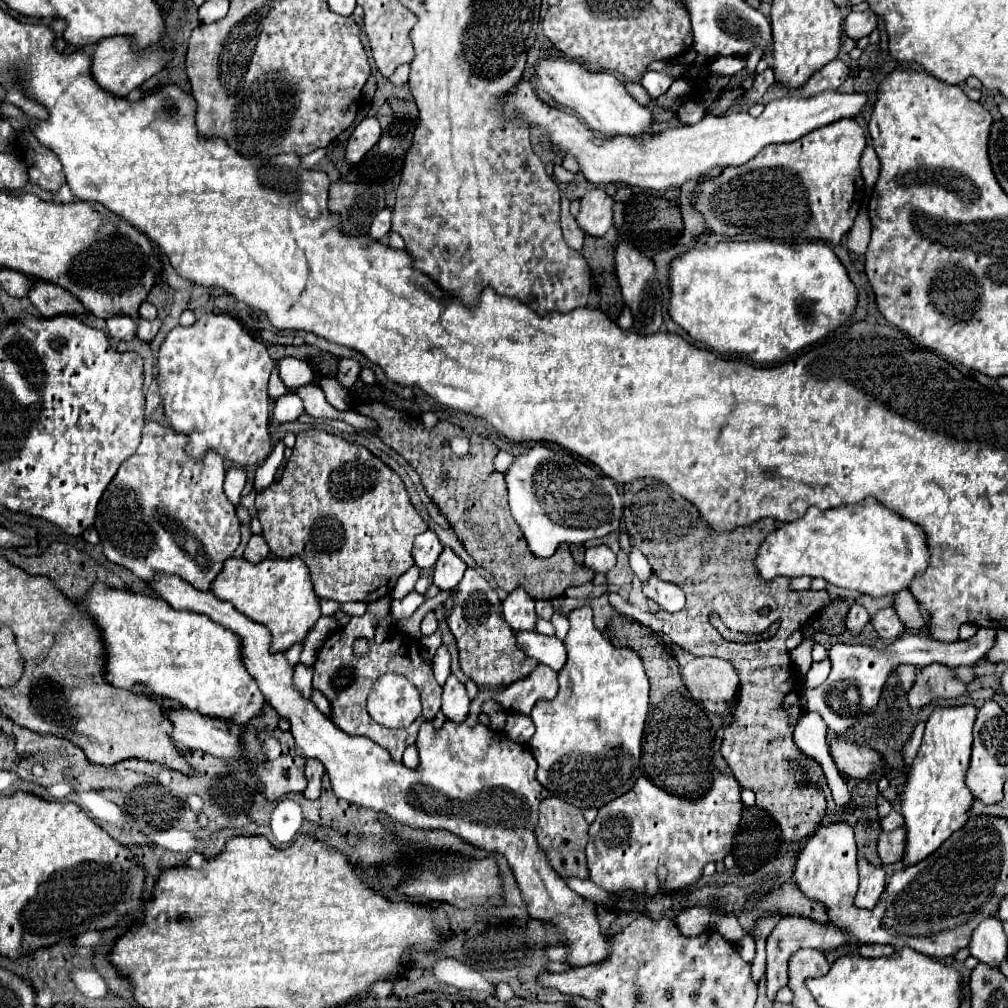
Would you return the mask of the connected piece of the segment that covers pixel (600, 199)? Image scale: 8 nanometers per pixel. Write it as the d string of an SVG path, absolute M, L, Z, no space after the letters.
M590 189L582 197L582 207L578 213L578 225L584 233L592 237L604 237L614 219L614 199L606 195L604 189Z

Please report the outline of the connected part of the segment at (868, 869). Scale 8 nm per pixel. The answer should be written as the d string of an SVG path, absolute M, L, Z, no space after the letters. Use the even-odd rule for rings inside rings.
M858 859L858 871L860 871L860 889L854 897L854 903L860 909L873 909L884 891L886 873L884 869L872 867L866 859Z

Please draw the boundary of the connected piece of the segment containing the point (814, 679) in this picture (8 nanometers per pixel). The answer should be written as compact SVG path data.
M829 657L824 661L814 662L808 672L804 675L807 687L815 688L820 686L827 679L831 670Z

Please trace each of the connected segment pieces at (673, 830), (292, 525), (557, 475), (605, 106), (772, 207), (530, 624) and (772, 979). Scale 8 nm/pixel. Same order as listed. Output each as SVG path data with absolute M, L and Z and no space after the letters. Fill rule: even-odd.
M716 771L708 793L704 793L696 799L670 795L664 789L656 787L650 779L640 777L636 781L634 789L630 789L628 793L624 793L622 797L618 797L614 801L610 801L608 805L600 807L596 821L590 825L590 841L586 847L590 879L612 895L626 893L626 891L642 895L646 891L648 897L654 897L658 893L668 895L672 891L682 891L682 889L694 885L702 877L702 869L706 863L724 861L730 855L732 841L734 841L736 829L740 825L742 807L744 807L740 793L742 793L742 787L736 781L736 777L722 773L722 771ZM658 867L668 869L668 877L664 879L664 883L660 883L660 879L656 875Z
M308 429L308 431L302 431L302 433L296 435L294 453L292 453L290 461L286 463L282 479L272 483L264 491L256 493L256 509L258 509L258 519L262 523L262 537L268 541L270 551L276 557L284 557L284 559L290 557L290 555L298 555L310 569L310 577L312 577L316 595L320 599L332 599L332 601L338 601L338 603L346 603L346 601L372 603L372 601L378 601L380 597L384 597L384 595L390 595L394 585L396 585L396 581L398 581L398 577L414 565L414 561L412 561L412 545L414 545L416 535L428 529L428 525L422 519L422 515L410 503L408 491L406 491L406 487L404 487L404 483L402 483L402 479L400 479L400 475L396 471L392 471L382 459L372 455L366 447L350 443L350 441L338 437L338 435L332 435L332 433L326 433L326 431L318 431L318 429Z
M534 445L524 455L516 457L516 461L506 471L508 497L512 517L524 533L528 547L538 557L550 557L560 543L580 545L590 537L604 537L610 531L616 531L622 517L622 499L614 485L614 481L602 473L598 473L588 463L582 463L568 451L552 451L542 445Z
M540 57L536 63L536 75L544 87L558 103L574 109L592 131L604 135L604 137L632 137L642 139L646 135L652 135L652 111L648 107L642 107L624 87L622 81L618 81L612 73L590 73L580 63L568 61L564 57Z
M840 119L822 129L816 129L794 143L768 145L752 161L740 167L728 167L718 179L704 179L698 185L696 207L704 213L706 227L722 237L750 235L750 239L772 241L810 241L822 239L838 245L850 231L854 217L860 209L864 179L860 175L860 157L866 147L864 129L856 119Z
M514 589L512 593L508 593L508 597L502 601L502 613L514 631L534 629L534 601L532 597L528 597L528 593L524 593L524 589Z
M784 917L776 927L774 931L768 935L766 939L766 953L768 953L768 969L766 969L766 993L768 993L768 999L774 1001L774 995L780 987L784 987L788 981L788 959L790 955L800 949L800 947L816 947L820 951L826 951L826 949L838 949L840 945L852 941L852 937L844 931L844 929L838 929L836 925L832 923L818 923L818 921L808 921L804 917Z

